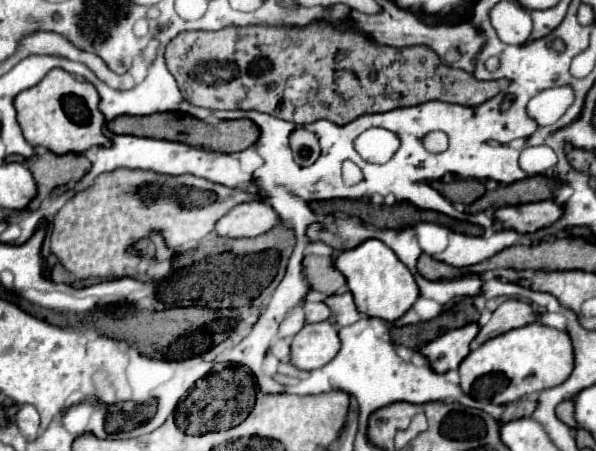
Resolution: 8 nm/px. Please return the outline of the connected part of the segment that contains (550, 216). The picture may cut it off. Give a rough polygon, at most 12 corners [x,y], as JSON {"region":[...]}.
{"region":[[555,200],[495,210],[503,228],[531,234],[555,224],[563,206]]}

